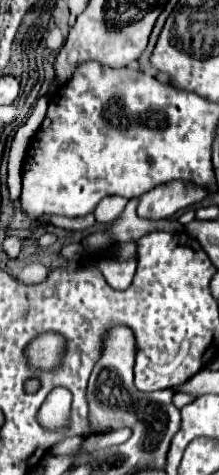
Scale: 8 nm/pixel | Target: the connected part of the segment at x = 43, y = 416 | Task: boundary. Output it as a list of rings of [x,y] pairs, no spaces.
[[[63,387],[53,389],[39,409],[39,423],[47,429],[59,429],[67,425],[69,407],[71,407],[71,393]]]

